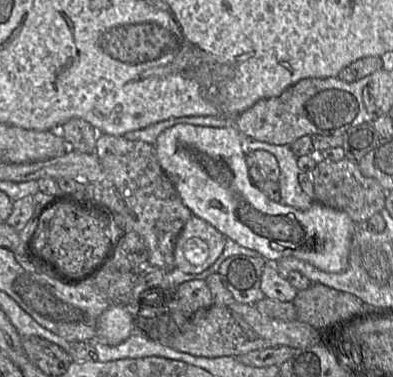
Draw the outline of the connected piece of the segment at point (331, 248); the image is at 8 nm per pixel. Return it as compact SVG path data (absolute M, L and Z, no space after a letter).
M233 123L223 128L177 124L160 133L154 149L161 168L192 215L214 226L225 237L259 252L267 262L292 256L326 272L339 273L347 267L351 240L358 226L347 213L316 201L309 209L301 211L269 199L249 178L241 132Z

